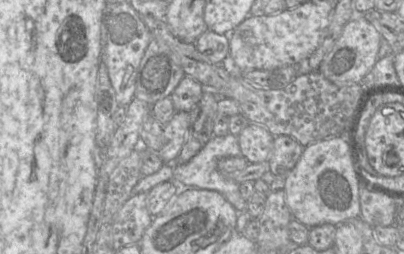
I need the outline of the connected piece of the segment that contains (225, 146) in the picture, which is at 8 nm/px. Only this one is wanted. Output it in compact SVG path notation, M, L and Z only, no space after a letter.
M231 133L224 136L213 136L188 162L173 165L173 178L171 181L174 181L180 187L195 187L217 191L222 194L238 212L247 211L247 201L243 199L240 194L239 184L220 173L217 168L217 163L221 158L237 156L241 156L238 136Z

